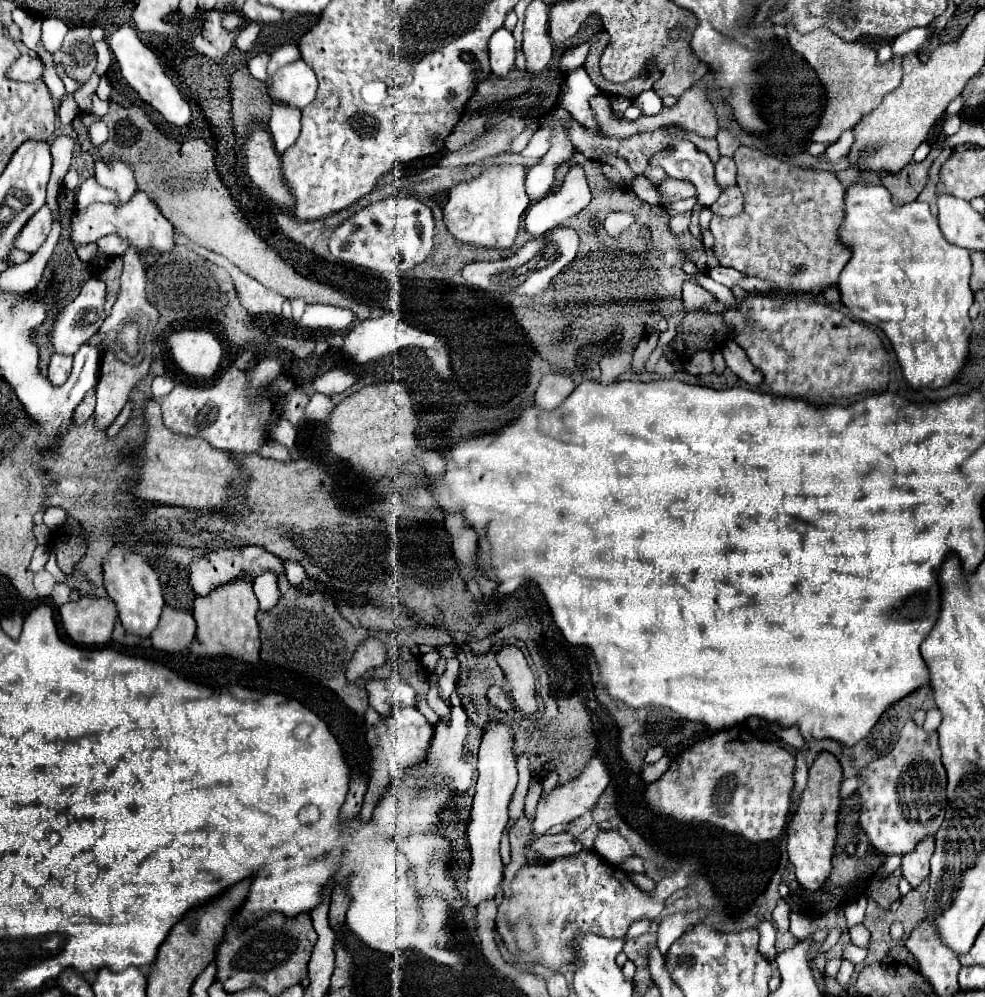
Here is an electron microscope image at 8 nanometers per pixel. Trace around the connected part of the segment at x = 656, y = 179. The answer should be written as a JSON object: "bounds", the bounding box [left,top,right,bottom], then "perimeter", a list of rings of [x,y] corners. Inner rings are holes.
{"bounds":[644,166,668,186],"perimeter":[[[648,166],[648,168],[644,170],[644,176],[650,180],[652,186],[660,186],[660,184],[668,178],[664,170],[660,170],[660,168],[652,168],[652,166]]]}

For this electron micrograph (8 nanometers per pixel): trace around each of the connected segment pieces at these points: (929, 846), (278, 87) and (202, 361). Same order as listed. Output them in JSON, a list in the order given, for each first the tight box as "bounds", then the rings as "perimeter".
[{"bounds":[902,836,934,888],"perimeter":[[[926,836],[916,844],[916,848],[910,854],[904,854],[902,858],[902,874],[912,884],[912,888],[920,886],[924,878],[930,874],[930,856],[934,852],[934,836]]]},{"bounds":[268,60,318,110],"perimeter":[[[294,60],[292,64],[276,70],[276,74],[270,78],[268,94],[274,102],[302,110],[314,100],[316,86],[318,82],[312,68],[302,60]]]},{"bounds":[170,330,222,376],"perimeter":[[[178,330],[170,336],[174,362],[192,376],[212,376],[222,360],[220,342],[206,330]]]}]

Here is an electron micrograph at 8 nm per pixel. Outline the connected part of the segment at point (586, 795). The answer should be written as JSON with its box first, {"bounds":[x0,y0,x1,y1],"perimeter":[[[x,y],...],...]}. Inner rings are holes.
{"bounds":[534,754,610,836],"perimeter":[[[594,754],[586,766],[580,770],[578,776],[574,776],[572,780],[558,784],[554,790],[550,790],[550,794],[542,796],[536,808],[536,818],[534,818],[534,834],[542,836],[546,834],[548,828],[556,826],[556,824],[564,824],[564,822],[574,822],[576,818],[580,818],[582,814],[590,812],[594,808],[594,804],[598,802],[600,794],[606,790],[610,782],[610,772],[606,768],[606,762],[600,754]]]}

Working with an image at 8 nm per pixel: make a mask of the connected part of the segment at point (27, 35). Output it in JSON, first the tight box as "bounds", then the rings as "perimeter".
{"bounds":[10,8,54,70],"perimeter":[[[14,8],[10,16],[12,16],[14,24],[20,28],[22,44],[26,48],[30,48],[42,60],[42,64],[46,64],[46,70],[52,70],[54,68],[52,54],[46,48],[40,46],[40,24],[42,24],[42,18],[34,16],[34,14],[28,14],[22,8]]]}

